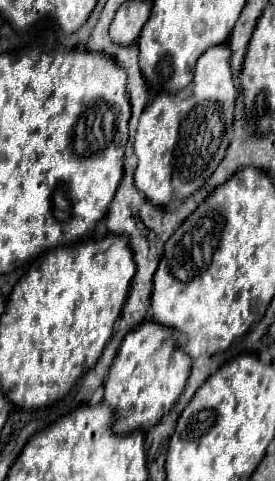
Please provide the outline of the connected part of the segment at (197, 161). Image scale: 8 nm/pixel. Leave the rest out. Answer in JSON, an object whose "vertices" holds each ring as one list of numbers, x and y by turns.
{"vertices":[[221,43,211,49,207,49,193,71,191,83,177,91,177,93,161,93,157,95,151,105,143,111,135,135,135,155,139,159,139,165,135,169,135,187,153,203,159,207,169,205,173,199,187,199,197,189,205,185,205,181,213,175,217,165,223,161,225,151,229,147,229,129,233,125,235,115,235,97,237,89,233,85,231,75,231,49,229,45]]}

